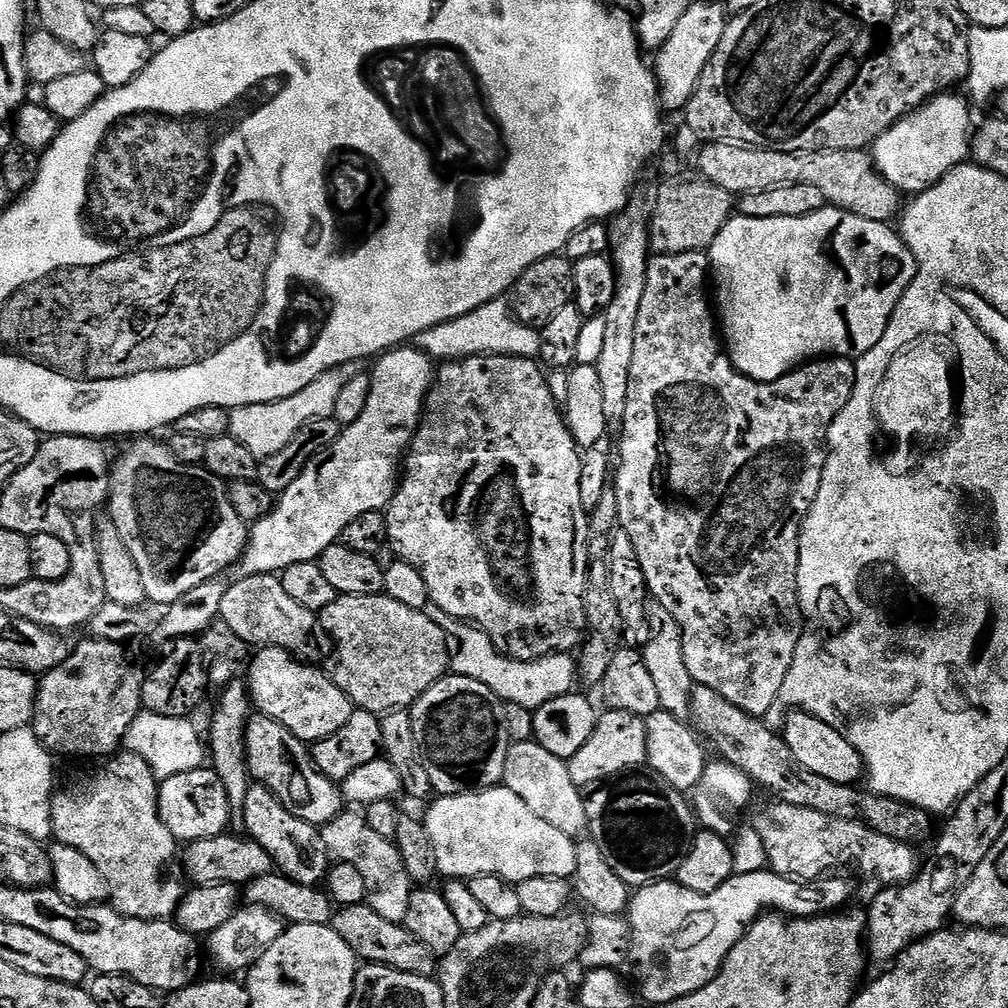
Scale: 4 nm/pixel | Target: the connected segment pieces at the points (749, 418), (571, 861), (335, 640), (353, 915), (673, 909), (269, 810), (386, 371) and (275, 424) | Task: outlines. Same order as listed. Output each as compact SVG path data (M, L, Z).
M687 252L686 254L674 255L657 253L649 259L648 273L646 274L646 294L642 294L641 309L638 310L638 326L634 329L634 363L630 366L630 394L626 398L626 418L622 429L624 437L620 440L620 469L617 472L615 469L614 472L614 491L618 498L619 527L626 534L630 534L630 542L634 542L634 550L638 554L642 574L646 574L648 591L654 597L655 603L657 600L676 619L676 624L680 627L678 639L686 660L686 670L690 670L693 681L702 686L710 686L710 690L718 690L718 694L722 694L722 698L734 702L734 706L746 710L746 714L764 718L767 717L766 714L772 707L777 707L782 682L786 682L786 674L790 674L790 666L794 662L794 650L798 650L798 642L806 623L806 617L800 602L800 587L798 586L800 532L804 529L804 520L808 516L814 498L818 498L818 490L822 486L822 474L828 457L828 431L834 422L834 418L838 418L842 406L846 406L846 402L850 402L850 394L854 390L854 382L856 381L856 366L848 358L817 358L769 384L759 384L757 380L751 380L748 376L744 376L732 365L732 359L728 356L725 345L722 343L721 333L718 331L718 320L714 315L713 305L710 303L709 297L708 300L704 297L706 294L706 278L708 279L709 274L710 260L704 252Z
M509 788L442 796L428 806L428 817L422 821L432 844L435 871L444 878L498 876L505 882L519 882L526 878L568 880L574 874L577 841L550 822L542 822L538 814L530 814L530 806Z
M387 594L379 596L341 596L330 609L332 615L332 644L336 653L326 665L326 671L332 681L352 700L361 712L383 714L397 710L411 709L434 682L438 682L449 671L448 636L444 629L428 617L427 611L402 606Z
M367 902L354 906L343 906L333 915L331 928L340 935L342 942L354 950L361 961L369 964L384 964L406 974L435 977L438 972L438 957L432 953L403 924L386 922L382 914L373 910Z
M771 870L755 872L754 874L734 874L726 882L722 882L722 886L718 886L718 890L714 890L705 896L698 894L694 890L686 890L686 886L676 883L675 879L660 880L657 884L646 884L637 887L628 905L626 919L631 932L631 940L629 942L630 965L632 964L632 972L636 975L636 984L640 987L641 994L652 1004L667 1006L670 1002L674 1002L678 998L689 996L698 990L702 990L720 972L720 967L726 962L730 950L734 950L734 946L740 941L745 930L769 910L776 914L783 914L789 918L803 918L806 916L832 914L837 910L843 909L847 905L844 903L852 896L852 884L848 880L843 880L844 878L843 875L833 874L831 876L823 876L821 880L793 880L791 876L780 876Z
M256 782L249 787L246 802L242 809L244 815L243 831L266 854L270 854L273 865L278 869L279 875L288 876L299 884L319 885L328 875L330 861L326 842L322 842L322 831L317 825L302 822L302 818L294 818L282 802L263 784Z
M397 346L383 353L373 364L376 365L370 368L370 398L366 398L366 407L362 409L358 422L347 425L339 438L317 454L304 467L302 474L290 482L286 491L279 493L272 505L272 512L251 525L248 550L238 565L240 576L282 574L295 564L319 561L320 555L343 537L346 526L350 526L354 518L371 512L384 512L389 502L396 497L398 469L402 457L412 446L416 427L420 425L420 417L424 414L424 399L428 397L428 389L432 386L434 364L427 354L415 346Z
M351 360L318 374L318 378L310 382L310 386L302 386L302 390L298 390L298 394L290 394L290 398L231 409L228 413L229 433L235 440L242 442L242 446L246 446L246 450L250 450L256 460L270 458L270 454L278 454L278 450L282 450L282 446L286 446L286 442L290 442L290 438L294 438L294 434L298 434L298 430L306 426L306 422L314 422L318 418L332 418L342 386L346 386L350 378L365 371L365 361Z

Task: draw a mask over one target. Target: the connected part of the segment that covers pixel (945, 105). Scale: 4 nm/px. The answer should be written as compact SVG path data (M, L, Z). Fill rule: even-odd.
M956 94L935 96L915 112L902 117L871 145L873 164L882 174L882 178L886 178L886 182L890 182L890 186L894 186L897 192L925 192L969 159L970 141L974 135L972 112L968 109L969 101L963 95L952 95Z

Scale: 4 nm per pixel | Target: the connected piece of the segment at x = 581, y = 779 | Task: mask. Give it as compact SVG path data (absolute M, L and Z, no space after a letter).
M608 710L597 719L594 726L594 734L574 758L568 761L570 770L570 782L581 790L587 790L593 784L599 784L601 780L608 780L617 776L619 772L630 772L639 769L648 759L648 739L646 738L645 717L635 716L624 710Z

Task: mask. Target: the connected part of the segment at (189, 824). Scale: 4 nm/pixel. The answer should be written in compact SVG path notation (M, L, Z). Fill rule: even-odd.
M203 766L190 770L189 773L176 774L159 781L158 810L162 822L166 822L166 830L174 834L177 842L205 840L215 836L225 835L228 815L233 815L234 809L228 805L226 786L213 772L211 767Z

